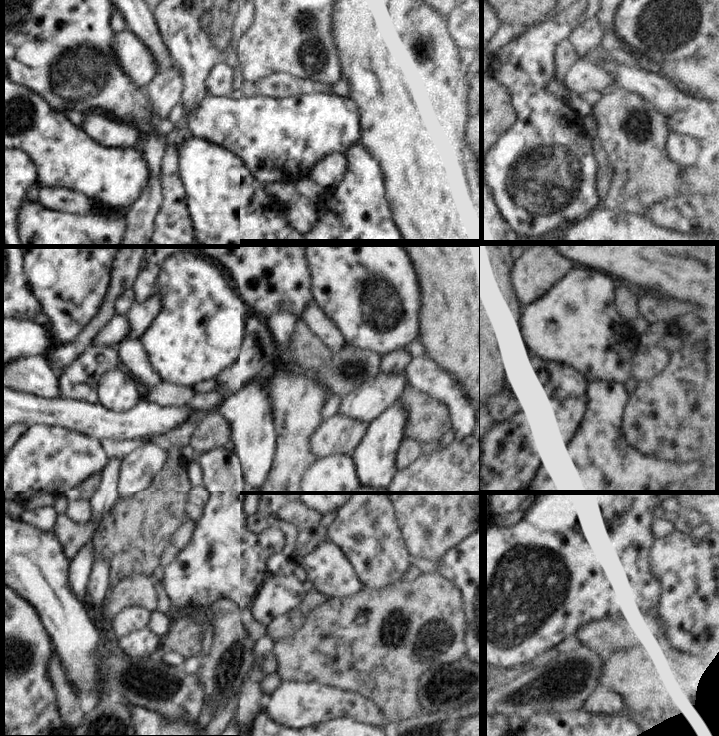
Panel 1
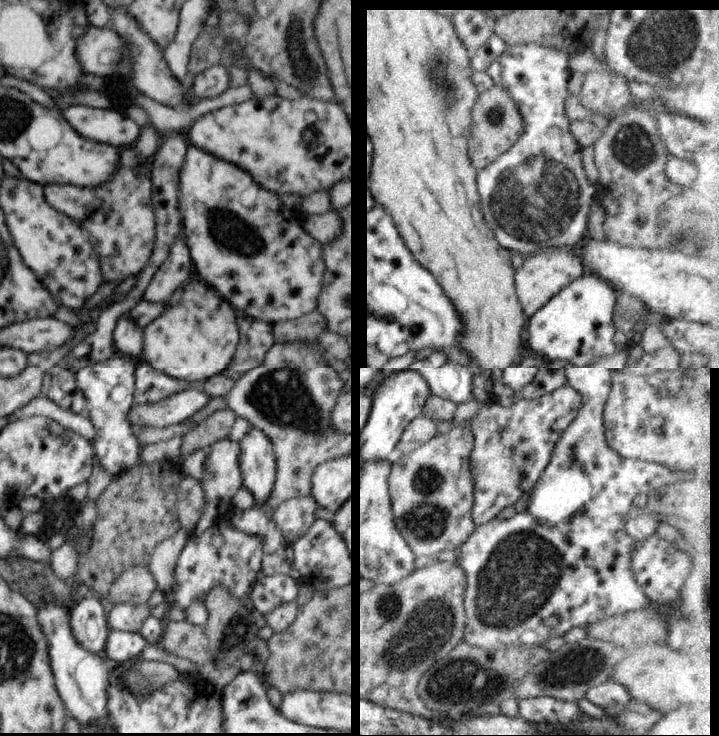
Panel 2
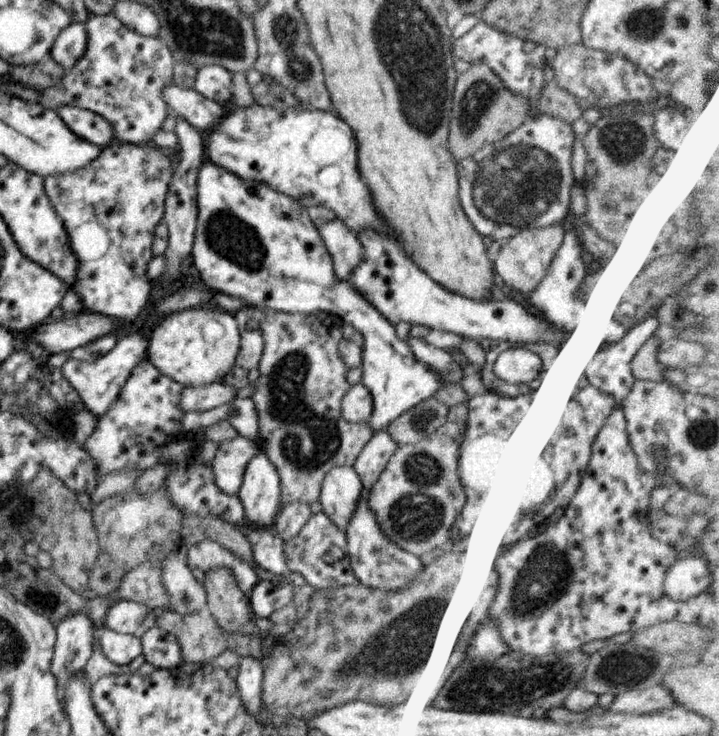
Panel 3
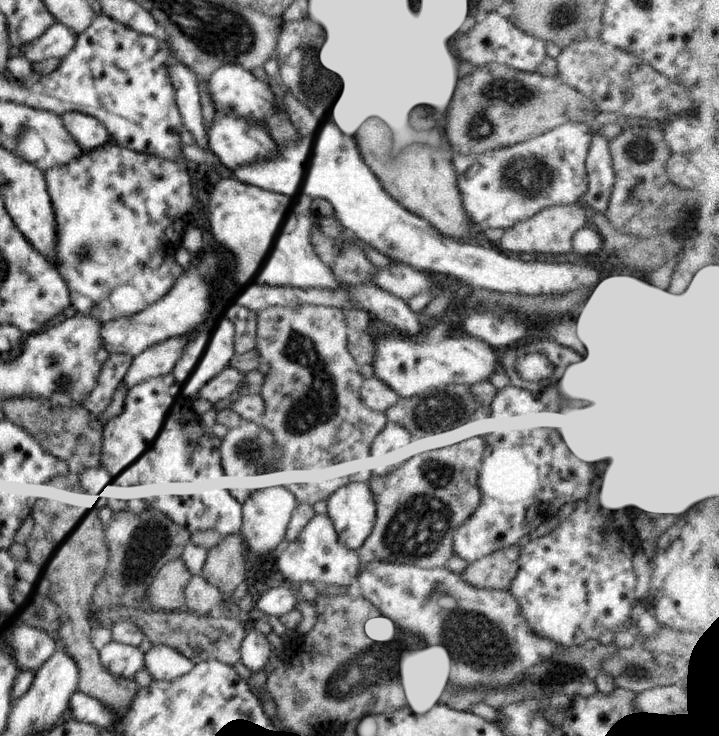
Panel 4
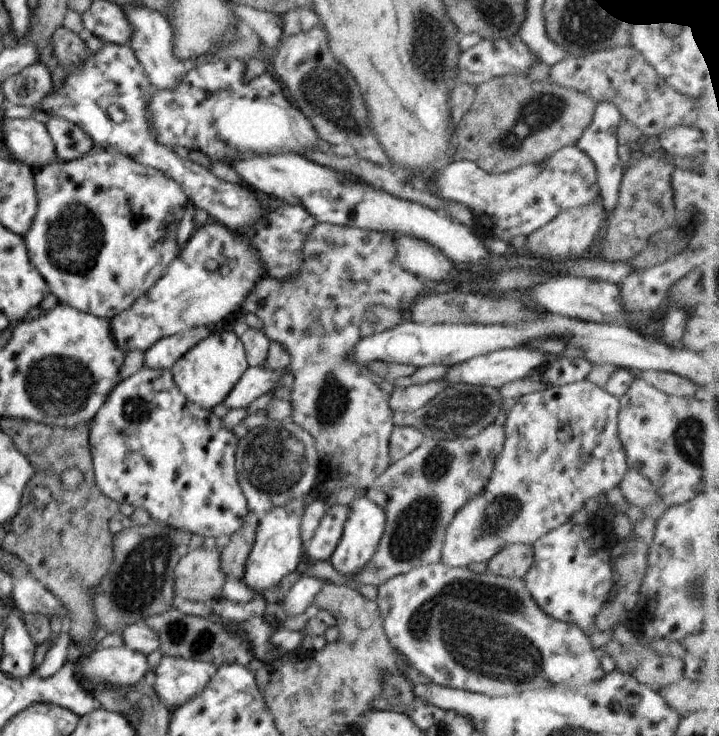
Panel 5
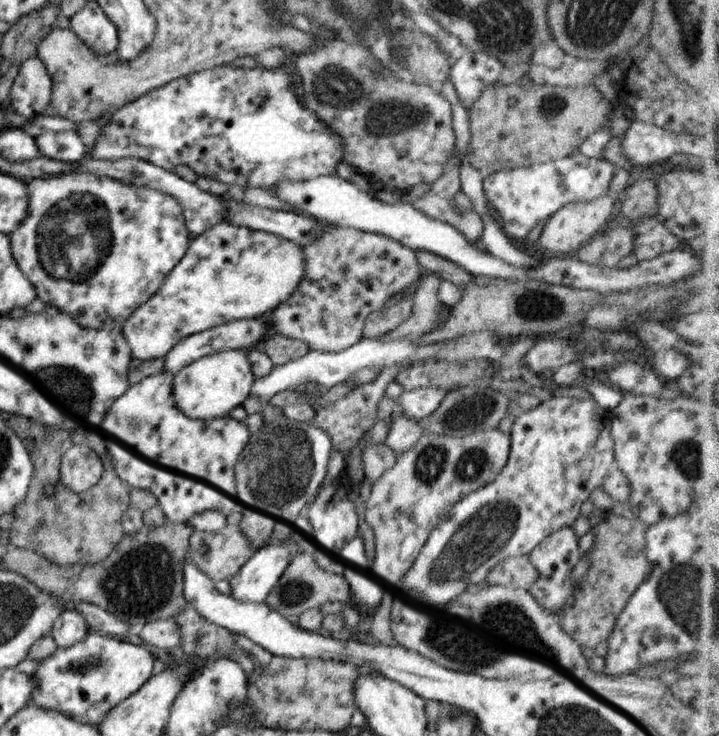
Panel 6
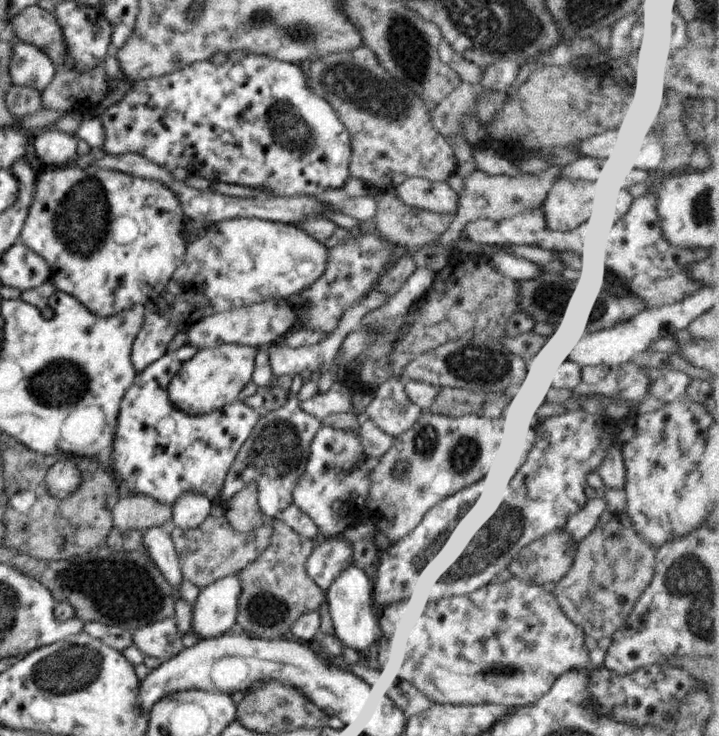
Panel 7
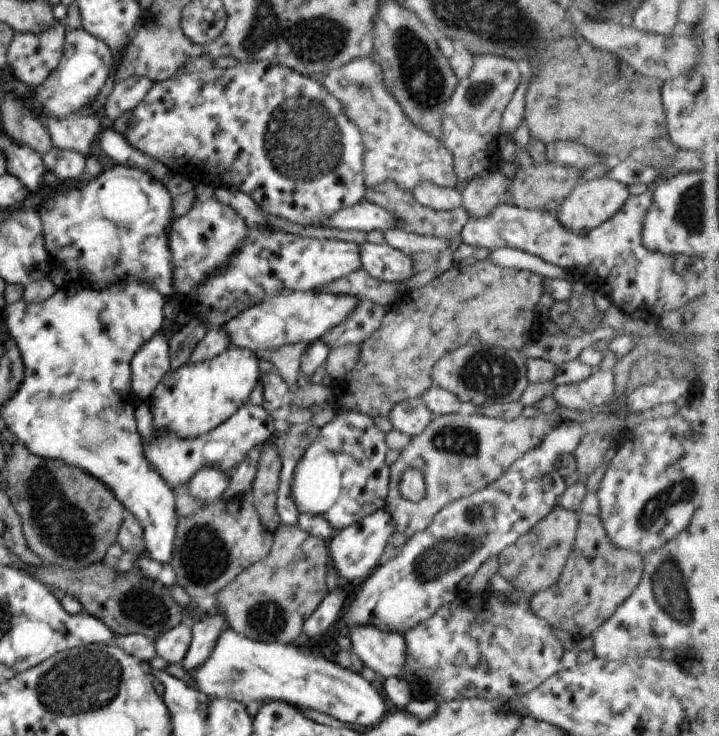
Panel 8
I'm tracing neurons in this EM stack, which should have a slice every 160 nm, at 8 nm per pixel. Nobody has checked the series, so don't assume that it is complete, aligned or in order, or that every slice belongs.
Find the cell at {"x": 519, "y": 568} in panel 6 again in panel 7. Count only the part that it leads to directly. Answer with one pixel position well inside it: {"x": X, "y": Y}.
{"x": 546, "y": 560}

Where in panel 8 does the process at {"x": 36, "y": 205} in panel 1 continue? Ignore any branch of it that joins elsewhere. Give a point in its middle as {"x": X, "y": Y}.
{"x": 7, "y": 192}

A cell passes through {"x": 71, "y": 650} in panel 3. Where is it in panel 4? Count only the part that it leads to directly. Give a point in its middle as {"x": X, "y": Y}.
{"x": 58, "y": 680}

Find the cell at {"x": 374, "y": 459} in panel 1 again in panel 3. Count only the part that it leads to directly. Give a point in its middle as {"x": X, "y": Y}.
{"x": 260, "y": 245}

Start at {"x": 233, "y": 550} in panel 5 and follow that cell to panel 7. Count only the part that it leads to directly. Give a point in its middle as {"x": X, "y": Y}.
{"x": 243, "y": 512}

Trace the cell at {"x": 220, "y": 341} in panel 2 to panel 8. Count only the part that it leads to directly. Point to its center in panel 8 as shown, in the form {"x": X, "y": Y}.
{"x": 193, "y": 399}

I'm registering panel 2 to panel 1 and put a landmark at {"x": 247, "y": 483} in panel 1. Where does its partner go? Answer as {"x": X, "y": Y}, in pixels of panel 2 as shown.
{"x": 248, "y": 474}

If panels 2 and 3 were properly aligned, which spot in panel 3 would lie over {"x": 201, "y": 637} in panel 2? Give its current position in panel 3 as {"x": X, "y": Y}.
{"x": 199, "y": 635}

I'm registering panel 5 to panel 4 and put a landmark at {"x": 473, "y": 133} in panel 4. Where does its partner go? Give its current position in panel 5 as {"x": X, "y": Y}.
{"x": 484, "y": 147}

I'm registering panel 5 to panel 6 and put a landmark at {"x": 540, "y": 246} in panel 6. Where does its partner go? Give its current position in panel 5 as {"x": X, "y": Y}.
{"x": 543, "y": 242}

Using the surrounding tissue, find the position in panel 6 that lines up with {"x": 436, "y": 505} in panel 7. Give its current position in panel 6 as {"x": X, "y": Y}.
{"x": 438, "y": 518}

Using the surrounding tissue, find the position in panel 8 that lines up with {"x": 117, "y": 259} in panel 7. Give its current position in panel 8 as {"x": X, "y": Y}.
{"x": 121, "y": 261}

